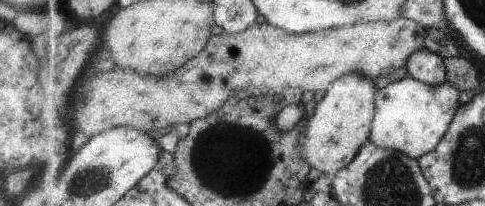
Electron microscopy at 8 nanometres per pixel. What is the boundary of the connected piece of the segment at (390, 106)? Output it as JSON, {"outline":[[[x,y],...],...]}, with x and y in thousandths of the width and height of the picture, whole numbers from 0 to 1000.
{"outline":[[[841,364],[781,437],[777,563],[771,592],[767,689],[796,728],[841,748],[841,767],[866,777],[915,684],[946,553],[953,437],[926,393],[911,417],[887,417]]]}

